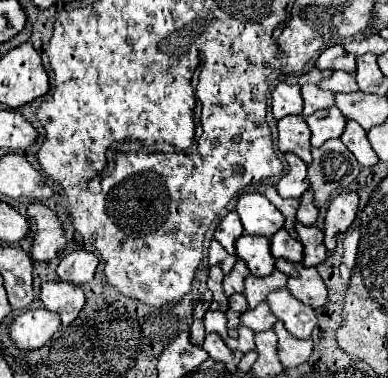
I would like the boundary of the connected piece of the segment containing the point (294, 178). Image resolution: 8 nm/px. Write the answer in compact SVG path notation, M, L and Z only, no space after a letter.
M286 154L288 162L288 174L276 184L276 190L282 198L300 198L304 190L308 188L308 178L306 178L306 164L296 158L296 154Z

